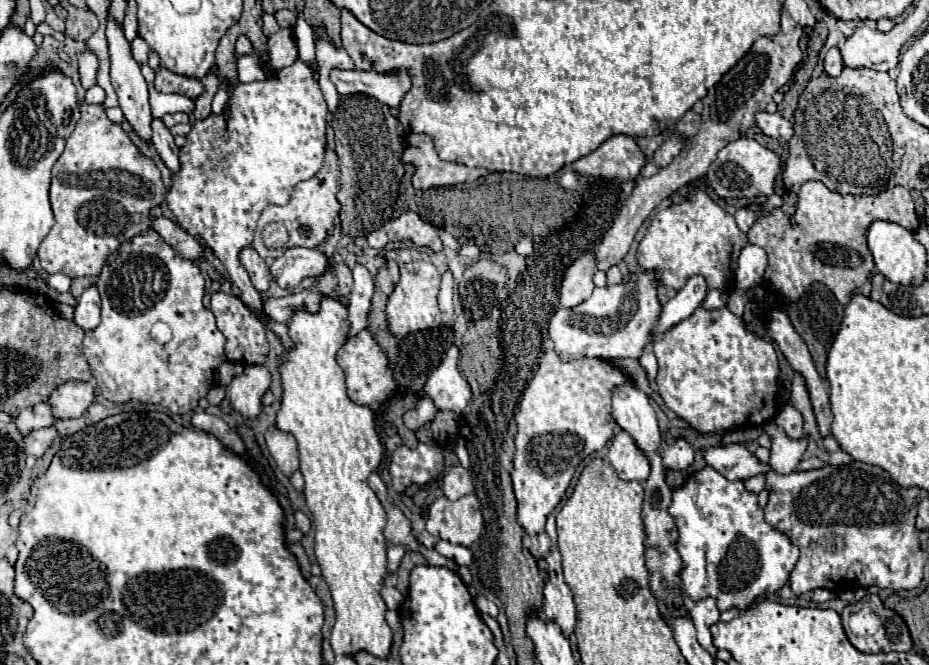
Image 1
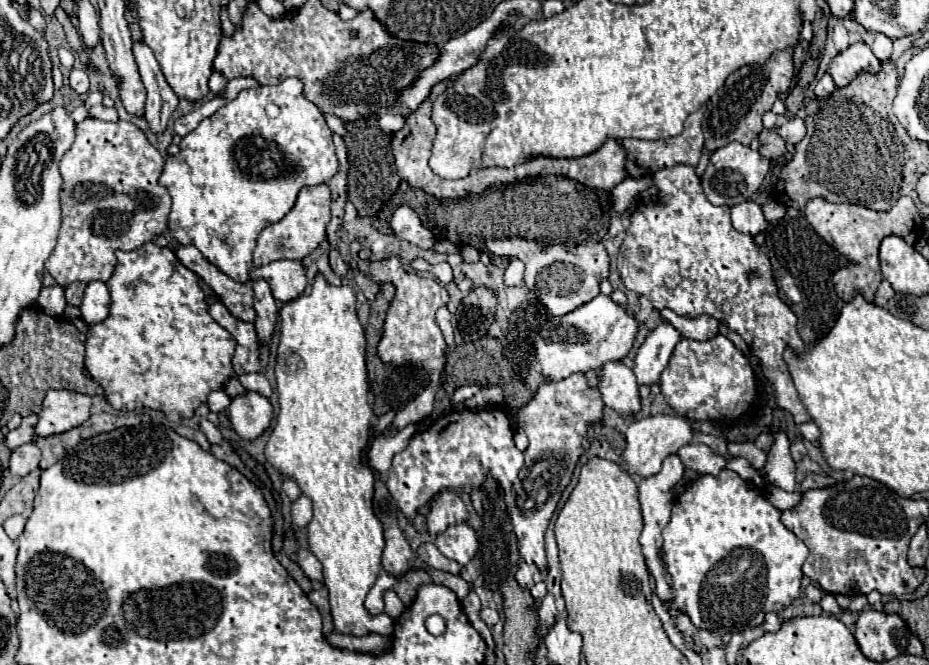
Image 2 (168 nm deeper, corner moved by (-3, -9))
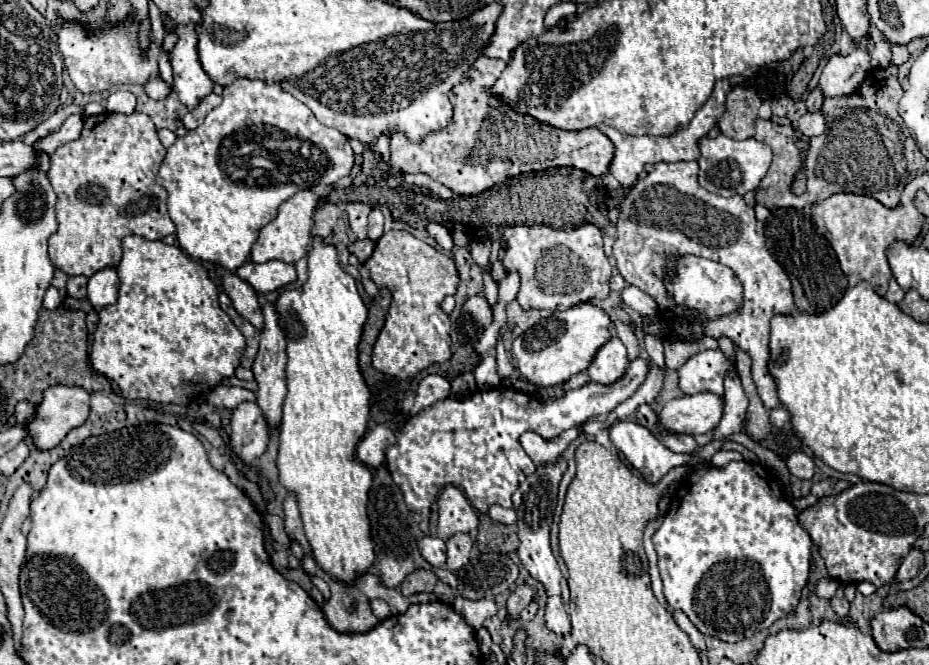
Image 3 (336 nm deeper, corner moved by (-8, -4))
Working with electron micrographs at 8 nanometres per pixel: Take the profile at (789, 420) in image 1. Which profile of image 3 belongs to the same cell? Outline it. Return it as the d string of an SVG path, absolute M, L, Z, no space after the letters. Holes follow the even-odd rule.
M802 450L788 456L786 466L788 466L790 474L796 476L798 480L812 480L812 476L814 476L814 462Z

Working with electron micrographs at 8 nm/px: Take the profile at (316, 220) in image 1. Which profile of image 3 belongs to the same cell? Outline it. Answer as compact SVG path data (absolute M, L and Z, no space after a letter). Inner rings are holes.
M302 190L292 198L288 198L286 202L282 202L278 208L278 216L260 228L258 240L254 242L248 260L260 262L260 264L268 260L282 260L282 262L294 264L296 260L306 256L308 244L312 240L310 228L312 228L312 214L316 210L316 204L318 204L318 194L314 194L312 190Z

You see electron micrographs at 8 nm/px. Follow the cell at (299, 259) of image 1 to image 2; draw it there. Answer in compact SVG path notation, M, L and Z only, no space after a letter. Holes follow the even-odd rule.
M273 261L271 265L257 267L251 271L251 279L261 277L269 283L273 297L283 303L297 299L307 285L305 267L301 261Z

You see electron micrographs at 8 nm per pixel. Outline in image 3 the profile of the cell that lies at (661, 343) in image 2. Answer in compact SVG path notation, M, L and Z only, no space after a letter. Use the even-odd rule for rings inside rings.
M636 358L614 384L604 386L588 382L582 388L568 390L562 398L552 402L540 402L528 394L500 388L476 392L464 400L438 400L408 418L408 422L396 432L396 444L386 448L386 468L388 472L392 470L392 478L400 486L408 508L422 514L420 530L424 534L428 534L430 506L436 500L436 490L442 490L446 484L466 490L468 500L482 514L486 514L492 504L512 508L512 494L520 482L536 470L534 462L526 458L524 448L520 446L520 436L526 430L532 430L540 436L554 438L592 416L604 416L630 398L644 382L646 374L646 360Z

